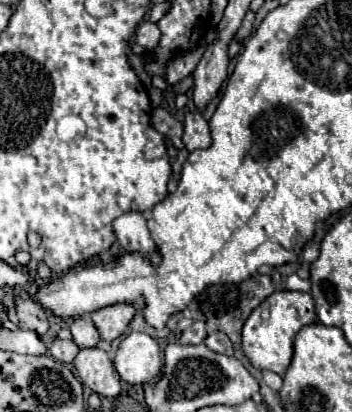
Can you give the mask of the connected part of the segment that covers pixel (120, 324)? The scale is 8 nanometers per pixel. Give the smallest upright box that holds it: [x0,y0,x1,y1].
[91,303,135,341]

